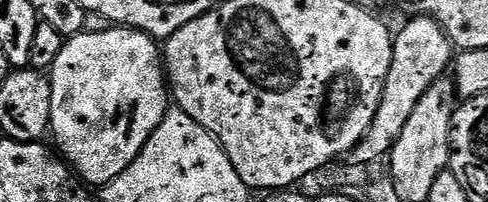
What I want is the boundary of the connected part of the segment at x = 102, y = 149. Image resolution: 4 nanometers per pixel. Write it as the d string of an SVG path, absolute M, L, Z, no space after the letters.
M114 25L106 30L110 31L87 29L81 35L65 40L60 57L56 57L48 72L52 89L49 134L52 139L54 135L53 146L86 185L105 185L120 177L120 173L132 165L140 149L144 149L148 137L152 137L156 125L160 125L168 110L168 80L159 44L144 32L130 27Z

